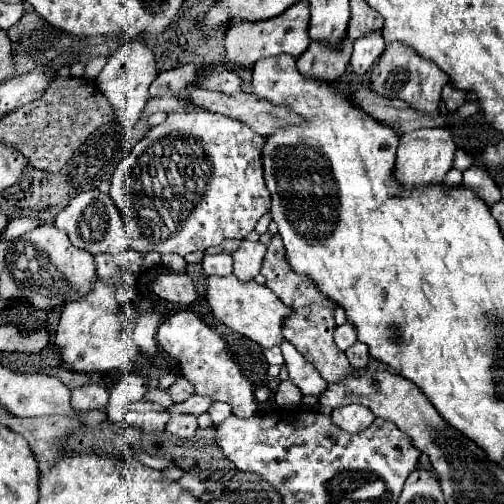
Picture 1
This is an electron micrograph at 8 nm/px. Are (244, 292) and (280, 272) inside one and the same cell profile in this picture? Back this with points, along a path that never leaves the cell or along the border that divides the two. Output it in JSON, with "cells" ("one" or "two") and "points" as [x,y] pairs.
{"cells":"two","points":[[265,285],[287,307],[291,308],[292,315],[289,315],[282,324],[284,339]]}

